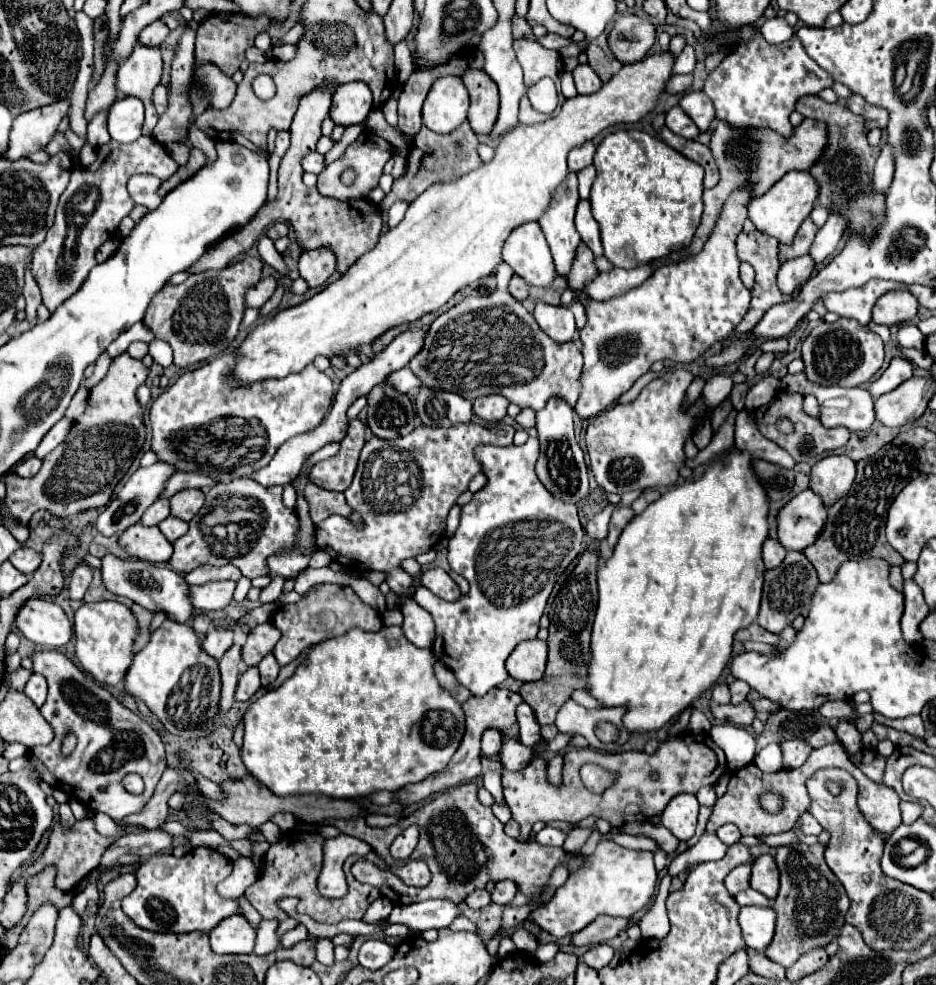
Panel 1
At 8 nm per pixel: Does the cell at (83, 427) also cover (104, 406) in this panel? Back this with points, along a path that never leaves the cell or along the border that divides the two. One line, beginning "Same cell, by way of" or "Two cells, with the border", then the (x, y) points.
Same cell, by way of (95, 419)

